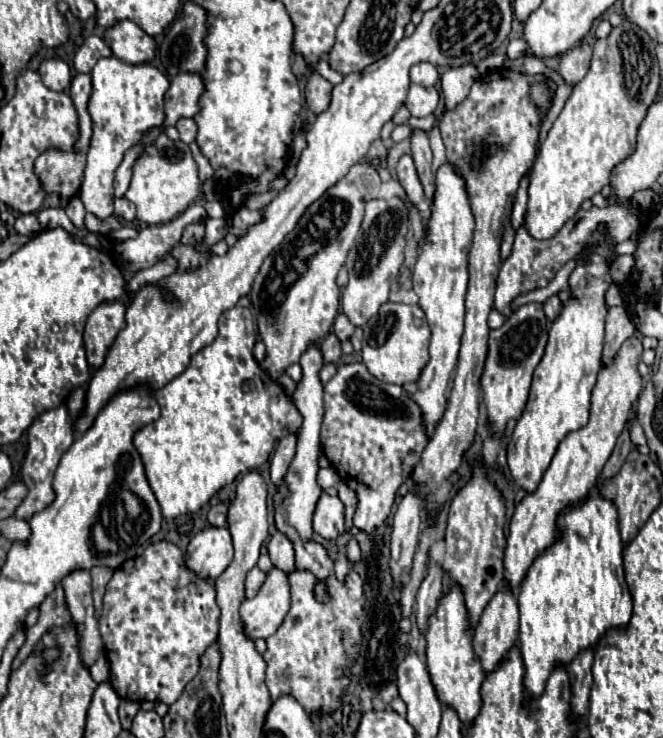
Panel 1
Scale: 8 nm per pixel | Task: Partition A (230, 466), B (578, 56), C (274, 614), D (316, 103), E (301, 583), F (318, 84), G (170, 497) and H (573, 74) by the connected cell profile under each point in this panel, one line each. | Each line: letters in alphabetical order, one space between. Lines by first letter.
A G
B H
C
D F
E

